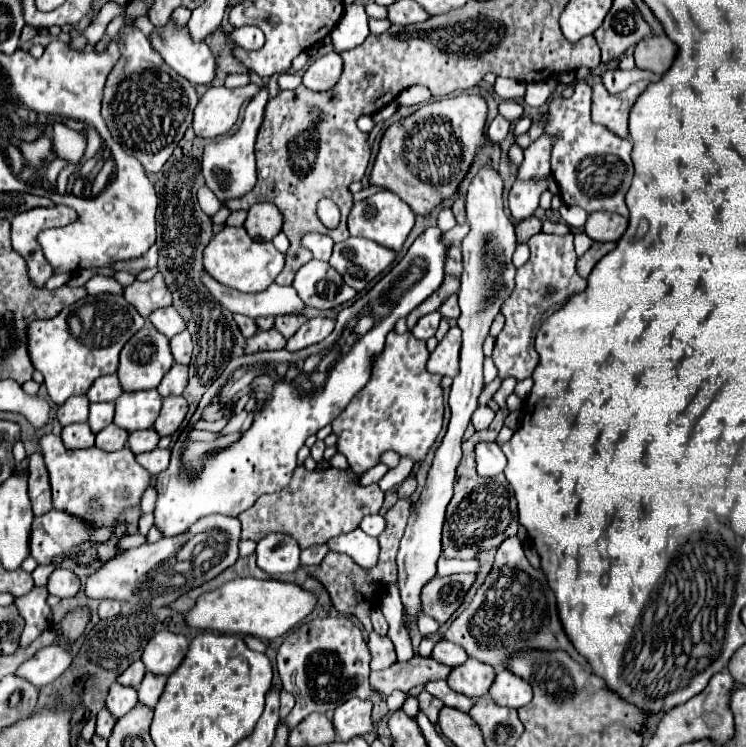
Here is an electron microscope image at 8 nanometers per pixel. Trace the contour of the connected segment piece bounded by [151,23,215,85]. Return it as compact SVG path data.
M167 23L161 33L151 37L153 47L181 77L193 85L211 85L215 79L215 57L201 41L191 41L187 29L175 29Z

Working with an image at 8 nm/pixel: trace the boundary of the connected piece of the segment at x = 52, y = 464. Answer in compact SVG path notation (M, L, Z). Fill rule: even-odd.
M51 433L43 435L39 445L49 471L53 507L65 511L67 515L79 517L91 529L113 527L119 523L119 517L127 509L133 509L141 503L141 497L149 487L151 475L135 461L135 455L127 447L113 453L101 451L97 447L69 451L63 447L61 439Z

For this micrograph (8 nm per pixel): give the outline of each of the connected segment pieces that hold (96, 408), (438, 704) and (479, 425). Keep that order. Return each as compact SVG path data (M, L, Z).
M91 403L89 421L87 421L91 431L99 433L101 429L105 429L113 421L113 411L115 411L113 403Z
M423 691L423 693L419 695L419 707L421 707L423 713L429 717L429 721L435 725L435 723L437 723L439 709L443 707L443 701L439 701L437 697L431 697L427 691Z
M479 405L479 407L475 409L473 417L471 417L471 423L473 423L473 427L475 427L477 431L483 431L483 429L489 427L489 423L493 421L493 417L495 417L495 413L493 413L487 405Z

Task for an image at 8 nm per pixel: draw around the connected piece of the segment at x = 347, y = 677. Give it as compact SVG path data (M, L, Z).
M345 615L313 619L289 633L277 651L277 671L283 689L295 695L297 703L283 719L283 725L293 729L311 713L333 713L339 707L339 699L341 703L351 697L369 699L373 693L369 685L369 661L371 653L361 629Z

